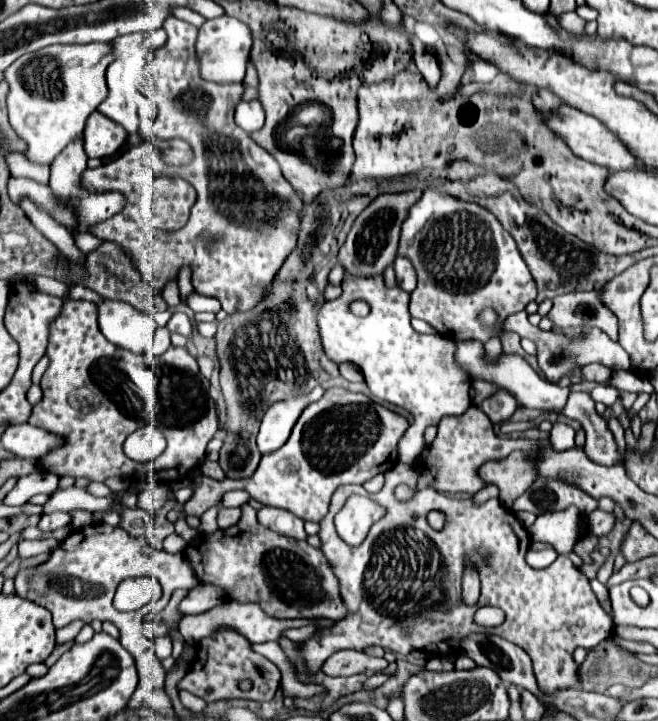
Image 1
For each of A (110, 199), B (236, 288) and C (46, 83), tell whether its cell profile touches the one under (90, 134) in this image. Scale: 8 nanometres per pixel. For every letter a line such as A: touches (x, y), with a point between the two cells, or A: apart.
A: touches (83, 147)
B: touches (120, 150)
C: touches (85, 122)

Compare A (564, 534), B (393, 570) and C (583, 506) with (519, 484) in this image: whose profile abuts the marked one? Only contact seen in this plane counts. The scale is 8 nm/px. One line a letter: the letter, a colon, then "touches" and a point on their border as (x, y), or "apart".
A: apart
B: touches (503, 505)
C: touches (521, 494)

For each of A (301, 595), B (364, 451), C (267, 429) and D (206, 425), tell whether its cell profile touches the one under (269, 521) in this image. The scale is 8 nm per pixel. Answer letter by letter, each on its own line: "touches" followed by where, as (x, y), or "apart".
A: touches (276, 531)
B: touches (285, 509)
C: apart
D: apart

